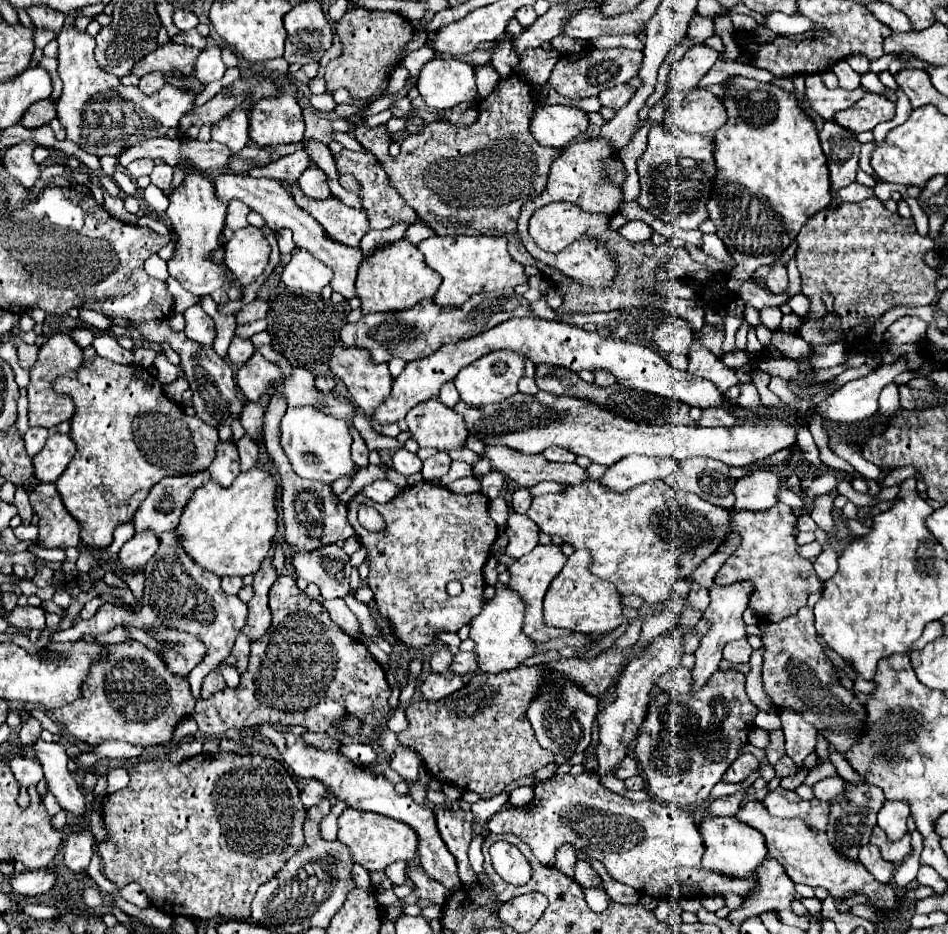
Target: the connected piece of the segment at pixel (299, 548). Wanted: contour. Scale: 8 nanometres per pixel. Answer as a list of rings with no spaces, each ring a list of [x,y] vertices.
[[[275,394],[271,400],[264,418],[264,444],[274,460],[278,474],[280,474],[280,486],[282,486],[282,512],[284,512],[284,526],[286,526],[286,544],[294,552],[310,552],[318,550],[318,546],[336,544],[338,540],[346,540],[354,536],[352,526],[348,524],[346,506],[338,504],[338,498],[332,494],[328,484],[316,482],[316,480],[304,480],[300,478],[292,468],[284,454],[280,443],[280,421],[286,412],[286,398]]]

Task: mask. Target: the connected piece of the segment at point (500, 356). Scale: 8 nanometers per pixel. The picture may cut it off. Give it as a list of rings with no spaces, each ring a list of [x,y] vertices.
[[[496,350],[496,352],[490,352],[482,358],[478,358],[476,362],[468,364],[466,368],[462,368],[458,372],[458,376],[454,378],[454,384],[458,388],[462,402],[466,402],[468,406],[480,408],[486,404],[502,402],[502,400],[510,398],[512,394],[516,394],[518,392],[516,384],[522,376],[524,376],[524,358],[516,352],[510,352],[510,350]]]

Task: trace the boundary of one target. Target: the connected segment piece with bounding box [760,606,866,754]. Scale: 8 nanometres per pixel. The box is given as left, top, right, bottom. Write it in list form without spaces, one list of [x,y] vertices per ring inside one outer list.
[[[804,606],[798,614],[788,616],[782,622],[760,624],[760,630],[764,648],[762,680],[766,694],[778,708],[798,710],[804,720],[822,730],[826,740],[832,742],[840,754],[844,754],[858,736],[850,722],[866,722],[866,710],[858,698],[840,684],[840,680],[832,678],[834,666],[816,642],[812,608]]]

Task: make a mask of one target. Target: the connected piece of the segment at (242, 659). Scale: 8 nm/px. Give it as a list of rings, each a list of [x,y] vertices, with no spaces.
[[[246,634],[238,636],[232,654],[238,658],[238,674],[244,674],[246,666],[248,666],[248,658],[250,658],[250,642],[248,642]]]

